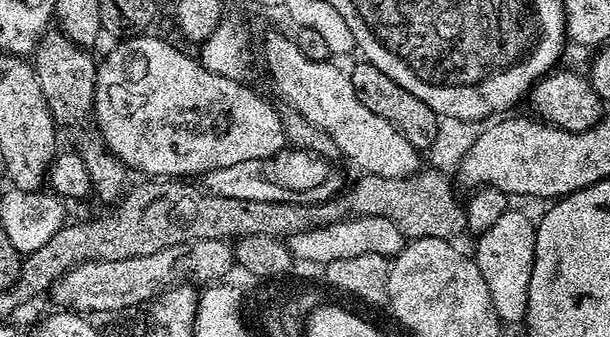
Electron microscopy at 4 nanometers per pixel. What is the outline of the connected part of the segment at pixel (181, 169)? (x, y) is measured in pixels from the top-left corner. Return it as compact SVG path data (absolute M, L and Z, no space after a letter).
M167 40L160 45L152 45L152 69L156 69L156 93L152 93L152 109L136 109L136 117L140 117L140 121L136 121L136 125L140 125L140 129L132 129L132 133L128 133L128 129L124 129L124 133L120 133L114 139L114 152L129 170L137 169L138 172L144 173L140 175L147 175L152 179L188 179L191 178L191 173L203 175L218 167L231 167L233 163L242 163L245 159L266 159L285 148L286 138L281 110L276 110L266 98L259 97L250 86L244 85L248 83L231 81L228 77L210 71L205 65L200 64L195 56L187 57Z

